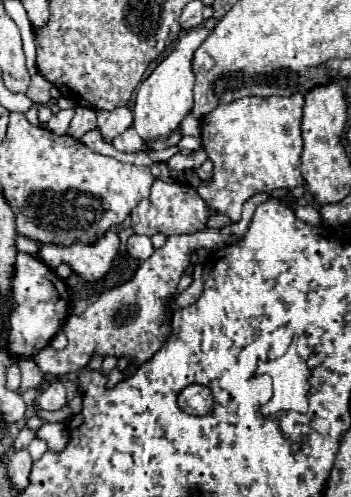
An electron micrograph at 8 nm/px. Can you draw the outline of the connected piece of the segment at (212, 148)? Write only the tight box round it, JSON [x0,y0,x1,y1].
[195,96,303,222]

